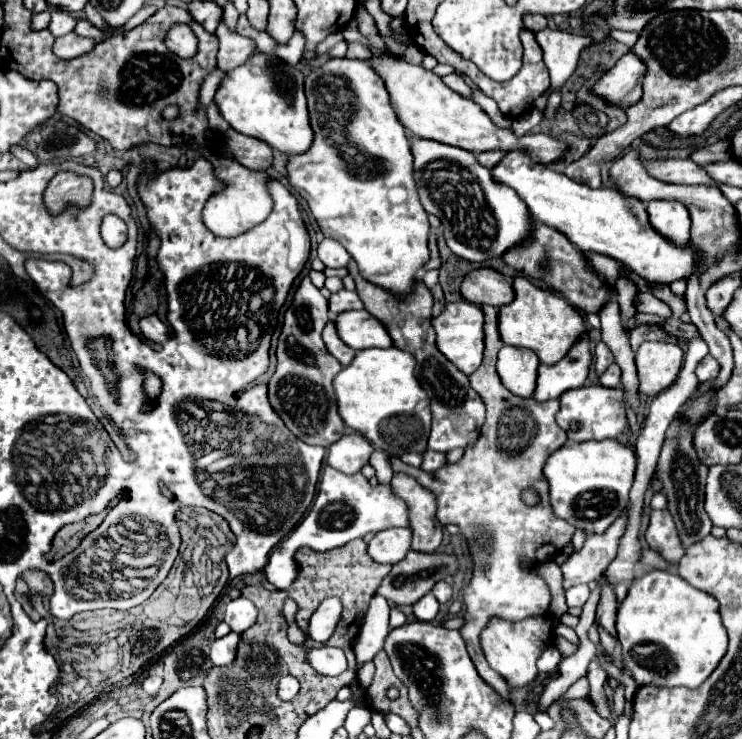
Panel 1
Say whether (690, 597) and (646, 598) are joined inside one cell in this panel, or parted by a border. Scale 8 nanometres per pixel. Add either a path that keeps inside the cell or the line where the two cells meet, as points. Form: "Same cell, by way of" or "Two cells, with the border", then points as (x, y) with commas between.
Same cell, by way of (670, 603)

